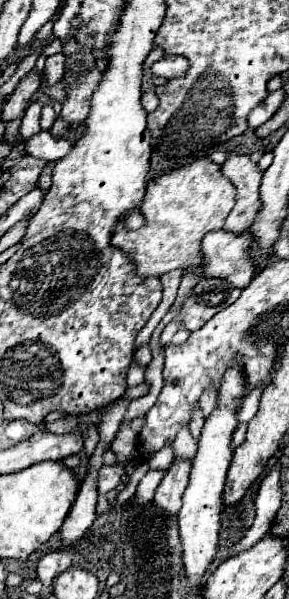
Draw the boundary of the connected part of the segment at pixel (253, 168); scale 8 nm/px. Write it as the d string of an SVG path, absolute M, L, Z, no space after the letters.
M227 154L223 164L223 176L227 176L237 188L237 204L227 216L225 230L229 232L249 232L257 212L259 212L259 186L263 172L257 164L249 160L249 154Z

